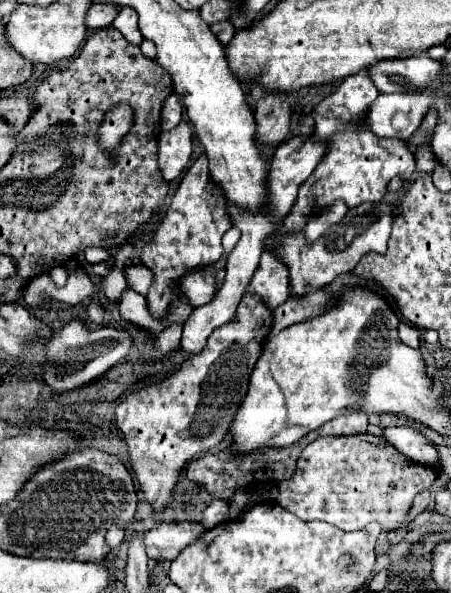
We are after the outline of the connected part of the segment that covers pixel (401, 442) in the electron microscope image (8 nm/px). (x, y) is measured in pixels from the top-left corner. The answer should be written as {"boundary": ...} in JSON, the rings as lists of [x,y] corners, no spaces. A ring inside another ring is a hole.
{"boundary":[[[387,427],[383,429],[383,437],[415,463],[433,463],[435,459],[435,445],[415,427]]]}

